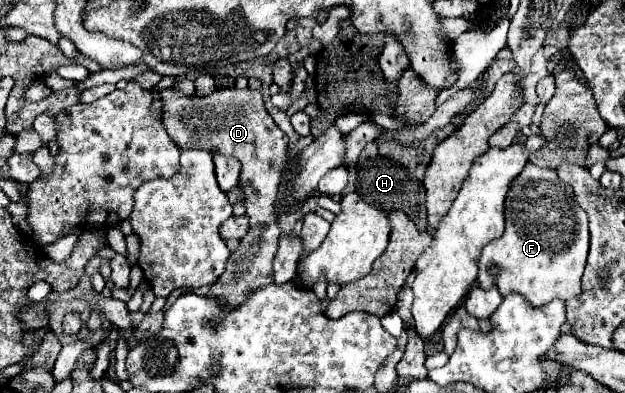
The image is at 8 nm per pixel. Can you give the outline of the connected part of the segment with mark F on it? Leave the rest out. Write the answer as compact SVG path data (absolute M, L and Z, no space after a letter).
M528 163L512 183L512 195L506 197L504 235L482 249L478 285L482 289L496 285L502 295L518 293L532 307L542 307L554 299L568 301L582 293L580 279L588 245L588 217L576 203L572 187L562 181L560 189L556 169L542 169Z

